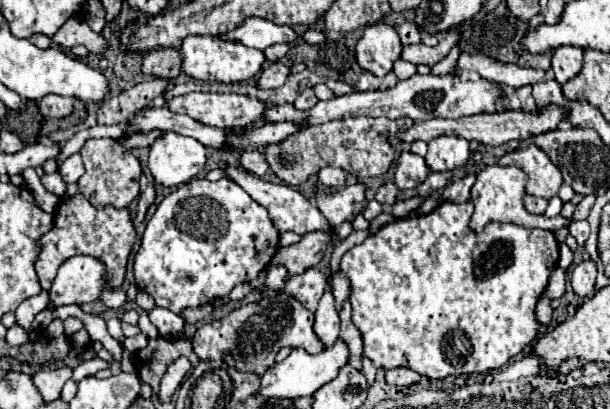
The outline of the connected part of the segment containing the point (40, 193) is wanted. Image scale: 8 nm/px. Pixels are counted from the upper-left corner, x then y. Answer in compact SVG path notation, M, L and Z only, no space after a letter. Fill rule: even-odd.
M34 168L24 170L24 172L22 172L22 176L24 176L24 180L28 182L28 188L30 188L32 196L36 198L36 204L38 204L44 212L54 214L54 210L56 210L56 206L58 206L60 198L58 198L58 196L54 196L54 194L50 194L50 192L42 186L42 182L40 182L38 174L34 172Z

